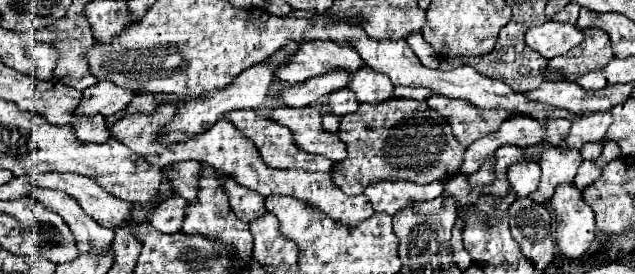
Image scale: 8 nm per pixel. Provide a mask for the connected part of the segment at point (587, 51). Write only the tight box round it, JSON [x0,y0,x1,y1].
[548,28,614,80]

